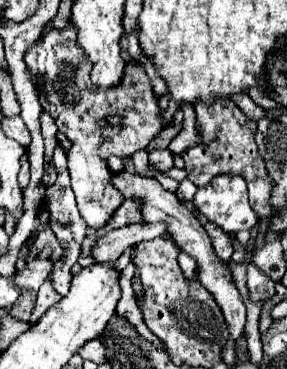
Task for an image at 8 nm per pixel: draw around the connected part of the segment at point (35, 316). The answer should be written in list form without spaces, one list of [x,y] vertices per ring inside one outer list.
[[[44,281],[44,285],[40,287],[40,291],[38,291],[38,299],[36,299],[36,305],[34,305],[34,309],[32,309],[32,317],[30,317],[30,323],[34,325],[54,303],[58,303],[60,301],[60,295],[52,289],[52,285],[50,285],[50,281]]]

